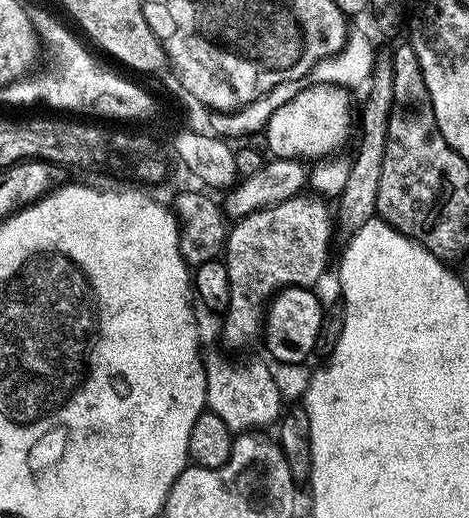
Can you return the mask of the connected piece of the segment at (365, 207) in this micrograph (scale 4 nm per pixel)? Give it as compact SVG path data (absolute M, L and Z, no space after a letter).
M381 53L375 58L374 69L369 80L371 87L367 101L363 105L361 117L361 133L357 151L353 154L349 176L345 189L337 198L339 204L335 211L338 224L348 227L348 232L355 232L365 225L365 221L374 218L376 214L377 190L380 189L381 168L385 155L385 141L388 137L388 119L393 101L393 69L390 54Z

